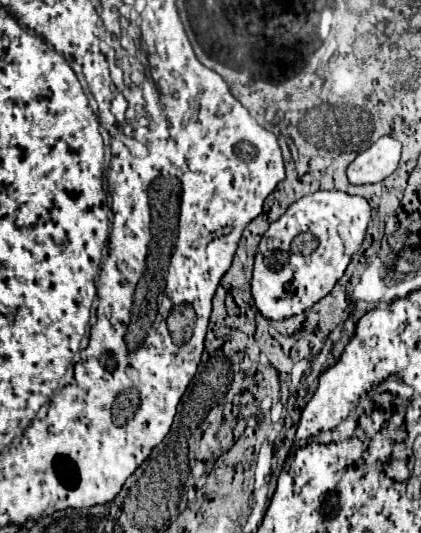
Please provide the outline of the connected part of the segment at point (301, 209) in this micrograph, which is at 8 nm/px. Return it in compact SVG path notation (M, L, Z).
M323 190L293 202L263 234L253 266L251 294L257 310L269 320L301 314L331 292L351 256L359 250L371 210L365 198Z

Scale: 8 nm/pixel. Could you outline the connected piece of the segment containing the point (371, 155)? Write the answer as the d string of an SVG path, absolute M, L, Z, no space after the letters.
M381 136L363 150L347 168L351 184L375 184L397 170L401 158L401 142L393 136Z

